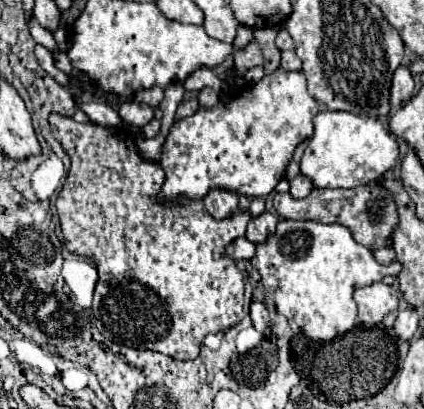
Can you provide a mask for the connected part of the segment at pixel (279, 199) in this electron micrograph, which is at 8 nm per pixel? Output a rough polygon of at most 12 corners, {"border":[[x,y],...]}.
{"border":[[384,177],[274,197],[284,219],[340,223],[380,265],[396,261],[398,211]]}

